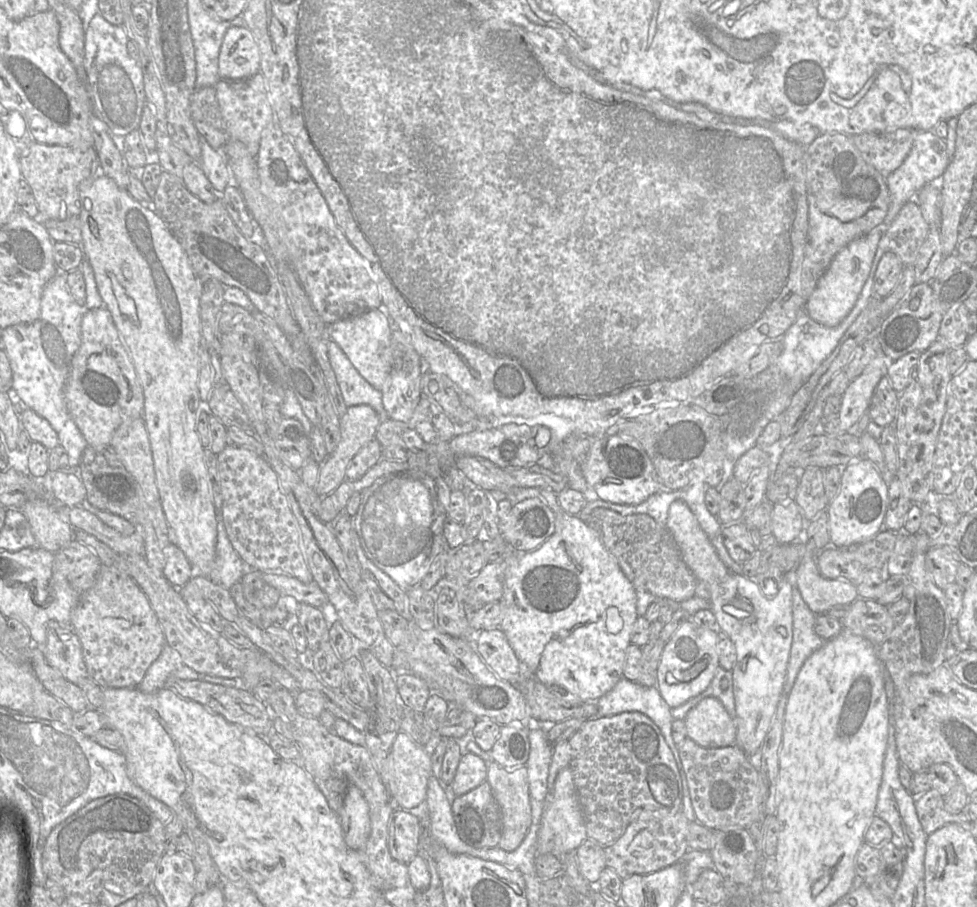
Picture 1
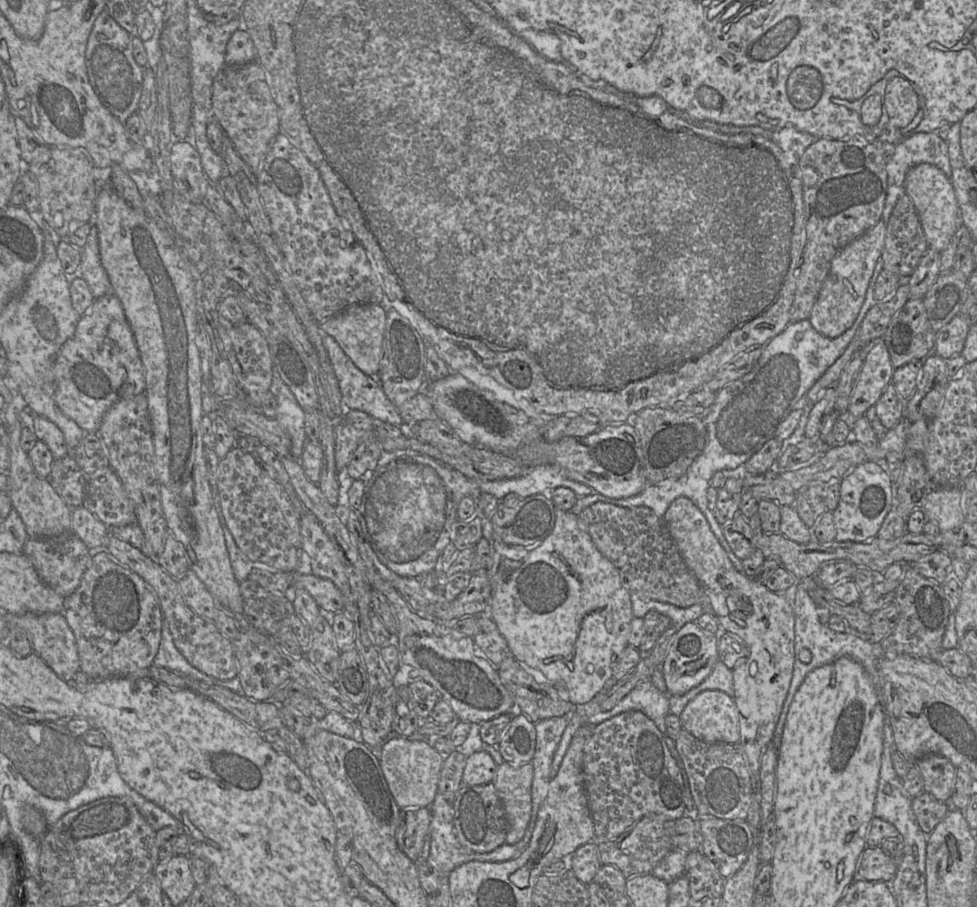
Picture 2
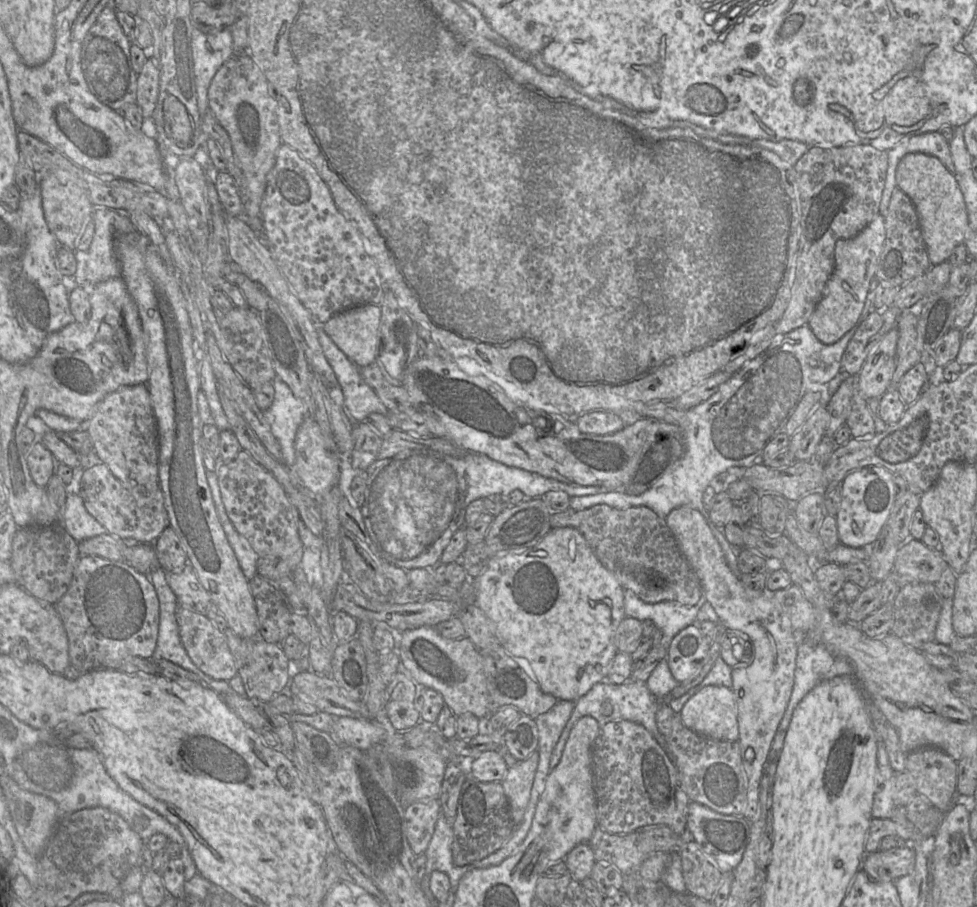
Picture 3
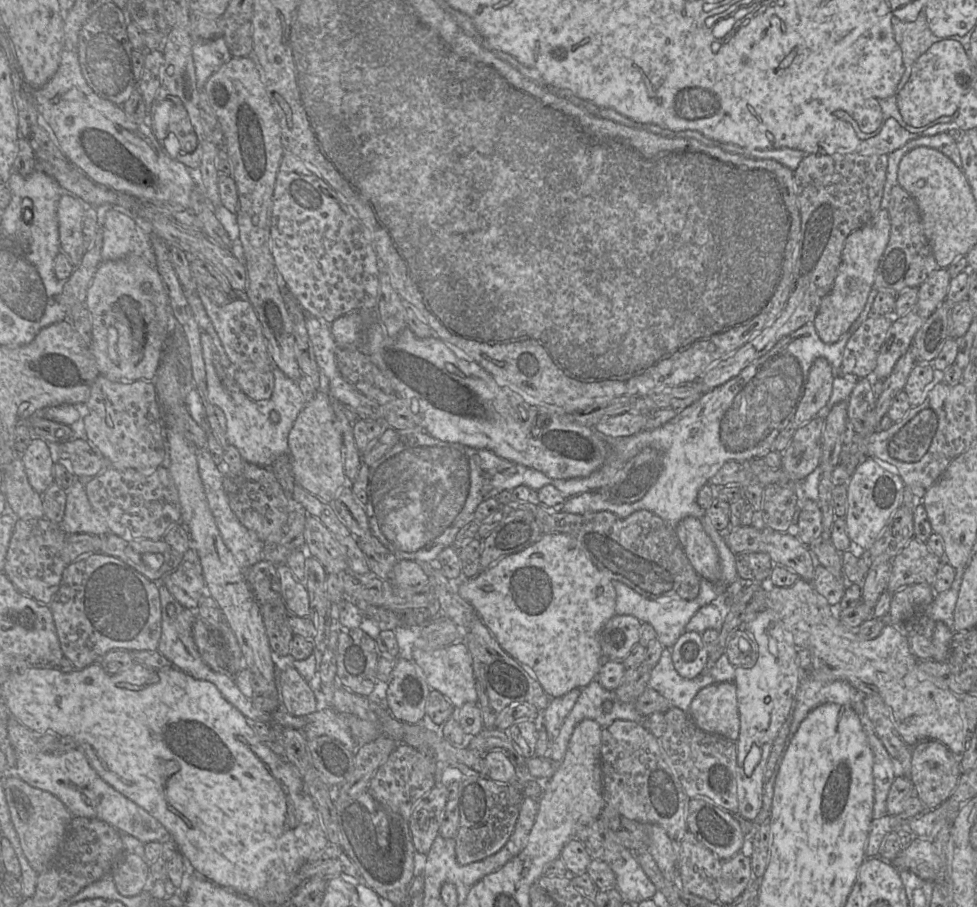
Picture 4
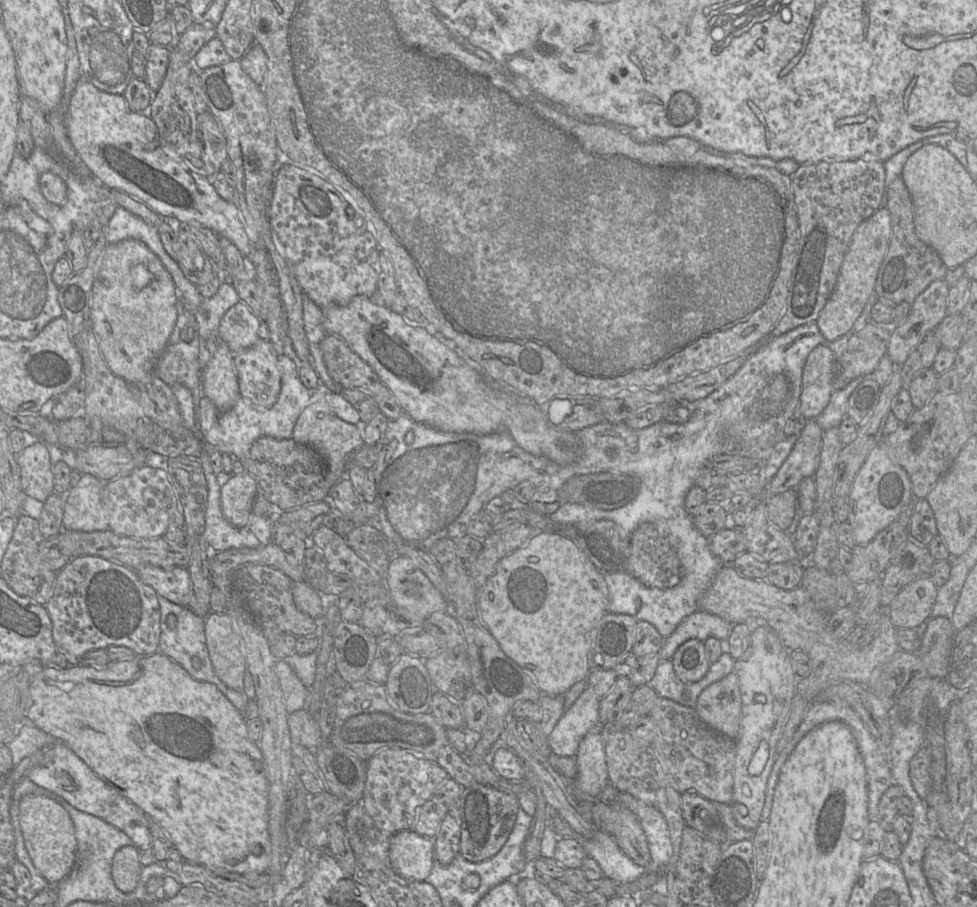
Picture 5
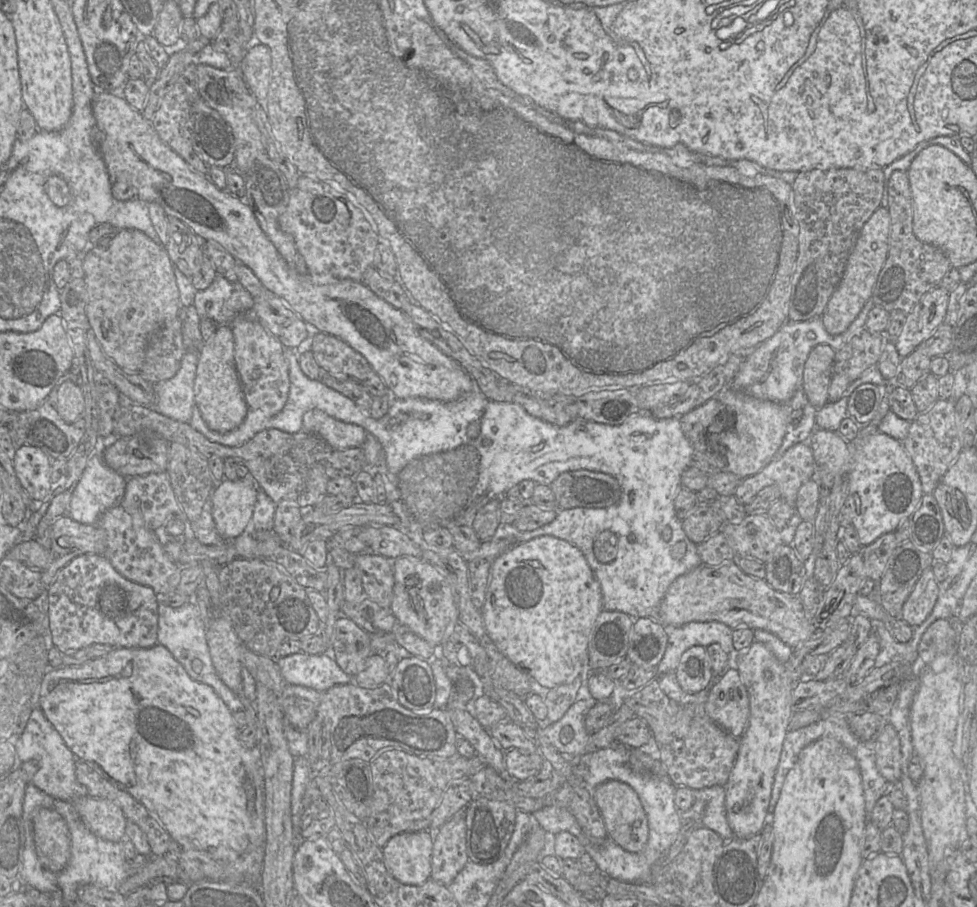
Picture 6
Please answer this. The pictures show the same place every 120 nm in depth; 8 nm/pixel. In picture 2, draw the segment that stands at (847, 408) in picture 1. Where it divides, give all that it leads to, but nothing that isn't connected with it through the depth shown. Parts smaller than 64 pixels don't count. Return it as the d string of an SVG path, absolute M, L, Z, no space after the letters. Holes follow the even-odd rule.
M883 340L870 345L868 349L862 349L859 354L863 354L864 364L848 407L852 419L865 415L876 404L886 386L892 383L895 369Z

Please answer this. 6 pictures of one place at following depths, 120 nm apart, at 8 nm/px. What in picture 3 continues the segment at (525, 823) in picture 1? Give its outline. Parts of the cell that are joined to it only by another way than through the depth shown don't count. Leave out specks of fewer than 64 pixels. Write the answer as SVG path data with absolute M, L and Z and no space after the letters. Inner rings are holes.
M536 750L526 760L509 768L501 782L516 826L522 821L528 806L538 762L539 754Z

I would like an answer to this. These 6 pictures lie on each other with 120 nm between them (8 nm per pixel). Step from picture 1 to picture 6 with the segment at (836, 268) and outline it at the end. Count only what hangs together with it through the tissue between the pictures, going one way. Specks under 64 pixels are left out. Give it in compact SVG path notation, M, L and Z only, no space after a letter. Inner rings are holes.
M878 207L871 217L865 222L857 237L855 245L849 254L847 263L841 277L841 280L831 295L826 308L821 315L825 330L832 336L837 336L845 332L850 324L860 313L864 304L872 297L873 288L876 284L878 275L886 261L889 249L889 231L890 231L890 214L888 208Z

